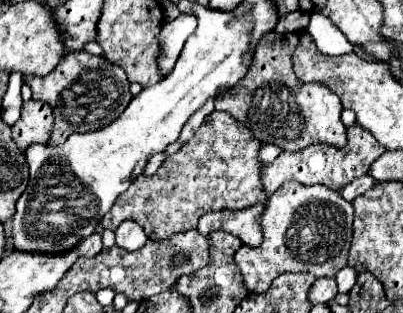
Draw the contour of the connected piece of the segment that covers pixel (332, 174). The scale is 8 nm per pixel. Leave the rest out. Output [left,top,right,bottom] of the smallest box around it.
[260,125,386,197]

